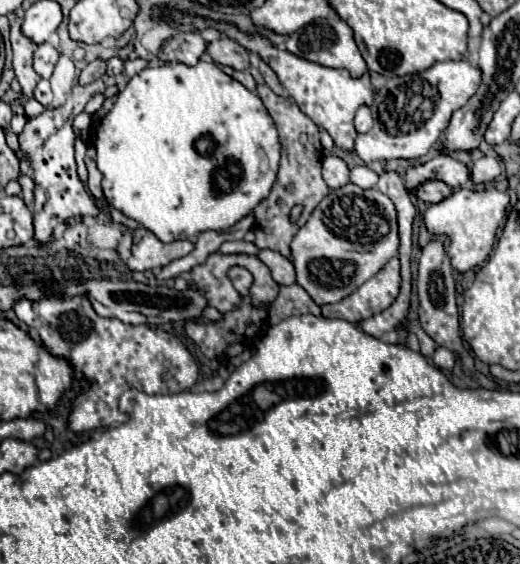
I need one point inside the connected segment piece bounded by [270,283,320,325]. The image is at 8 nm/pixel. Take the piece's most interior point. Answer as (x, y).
(292, 300)

